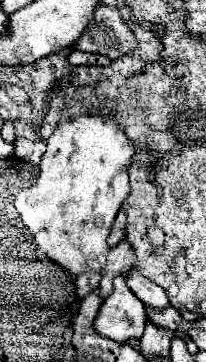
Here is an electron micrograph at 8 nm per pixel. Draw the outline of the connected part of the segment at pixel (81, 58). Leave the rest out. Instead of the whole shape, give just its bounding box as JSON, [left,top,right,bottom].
[69,49,111,65]

